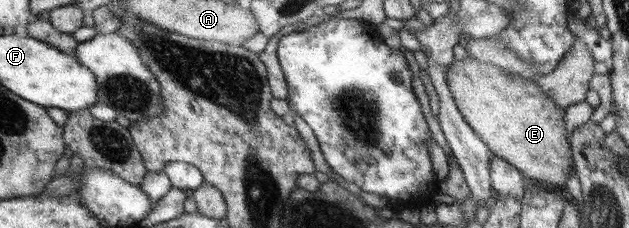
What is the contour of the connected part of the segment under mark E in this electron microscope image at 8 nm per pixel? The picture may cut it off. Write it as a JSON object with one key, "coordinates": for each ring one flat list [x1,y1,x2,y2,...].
{"coordinates":[[473,56,454,60,446,78,461,115,495,156,505,158,526,179,551,189,565,185,571,171,571,149,563,121,565,109,540,85]]}

